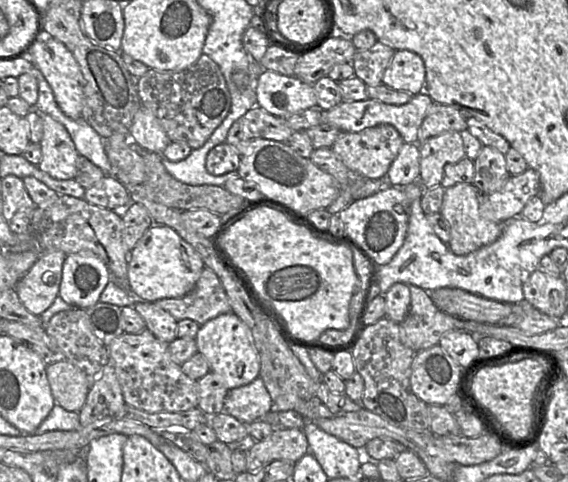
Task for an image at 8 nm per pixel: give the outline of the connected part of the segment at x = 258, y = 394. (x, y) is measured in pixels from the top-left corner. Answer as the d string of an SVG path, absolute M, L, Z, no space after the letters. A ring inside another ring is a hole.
M257 377L247 385L228 390L222 413L249 424L263 418L272 409L272 398L262 378Z

